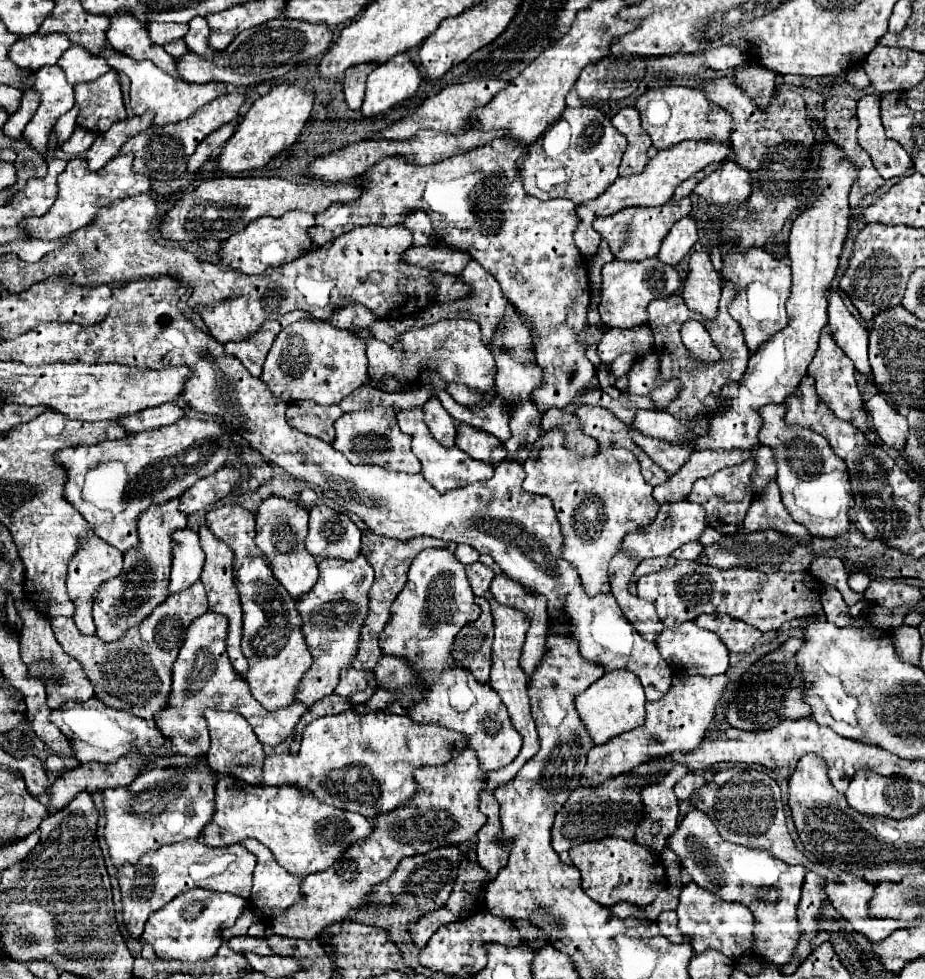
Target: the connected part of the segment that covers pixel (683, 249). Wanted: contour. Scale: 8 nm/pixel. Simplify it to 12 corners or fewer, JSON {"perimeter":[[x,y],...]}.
{"perimeter":[[683,217],[673,225],[657,257],[677,265],[697,243],[697,223]]}

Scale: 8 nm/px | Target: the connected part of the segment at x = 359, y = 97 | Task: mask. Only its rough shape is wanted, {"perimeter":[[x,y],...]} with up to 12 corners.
{"perimeter":[[375,63],[345,73],[343,93],[349,109],[361,109],[365,81]]}

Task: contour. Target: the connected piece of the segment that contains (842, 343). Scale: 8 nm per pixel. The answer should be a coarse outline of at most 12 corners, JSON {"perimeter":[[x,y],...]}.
{"perimeter":[[827,291],[829,329],[835,343],[873,379],[867,329]]}

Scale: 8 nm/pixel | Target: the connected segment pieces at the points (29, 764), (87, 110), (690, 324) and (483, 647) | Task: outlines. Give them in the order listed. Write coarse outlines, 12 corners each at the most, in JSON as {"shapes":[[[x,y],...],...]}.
{"shapes":[[[37,757],[13,759],[35,799],[49,795],[49,779]],[[115,71],[75,85],[77,125],[103,133],[127,117]],[[701,321],[681,327],[685,347],[705,363],[719,359]],[[489,601],[453,645],[453,659],[479,683],[489,681],[493,619]]]}

